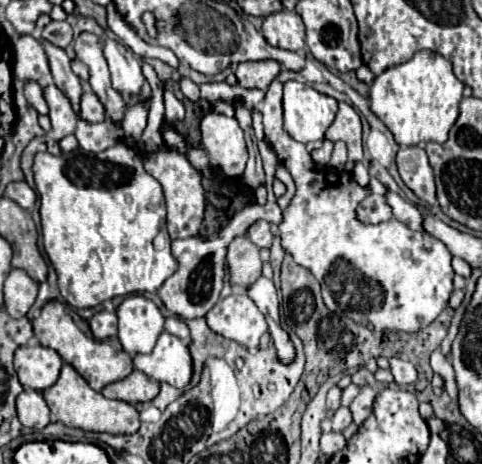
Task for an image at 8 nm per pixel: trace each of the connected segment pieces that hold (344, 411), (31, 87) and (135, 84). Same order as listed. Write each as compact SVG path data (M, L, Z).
M339 407L337 411L335 411L335 415L333 415L333 431L343 431L345 427L349 427L351 425L351 411L349 411L349 407Z
M25 83L25 97L27 97L29 105L33 109L37 109L37 113L47 115L47 105L45 105L45 99L43 99L43 93L41 93L41 85Z
M105 39L103 55L109 63L113 87L119 89L125 97L139 95L141 85L145 81L141 73L141 61L125 45L117 43L115 39Z

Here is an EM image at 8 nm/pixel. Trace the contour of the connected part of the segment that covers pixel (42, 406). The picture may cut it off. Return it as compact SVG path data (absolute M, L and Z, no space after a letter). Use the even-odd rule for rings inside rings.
M25 389L17 401L17 417L23 427L33 427L33 429L43 429L49 425L49 407L39 391Z

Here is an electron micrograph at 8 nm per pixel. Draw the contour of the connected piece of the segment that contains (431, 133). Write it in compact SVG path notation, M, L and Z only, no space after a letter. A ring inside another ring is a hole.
M419 51L409 61L401 65L387 67L381 75L377 75L369 87L369 103L371 111L387 125L399 145L425 145L429 141L445 143L453 121L457 121L459 101L463 97L463 83L455 77L451 63L433 51Z

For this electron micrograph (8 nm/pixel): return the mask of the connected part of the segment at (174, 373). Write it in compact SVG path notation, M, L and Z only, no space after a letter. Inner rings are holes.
M161 333L157 345L147 355L133 357L135 369L143 371L147 377L165 381L173 387L183 389L191 379L191 355L187 345L169 333Z

